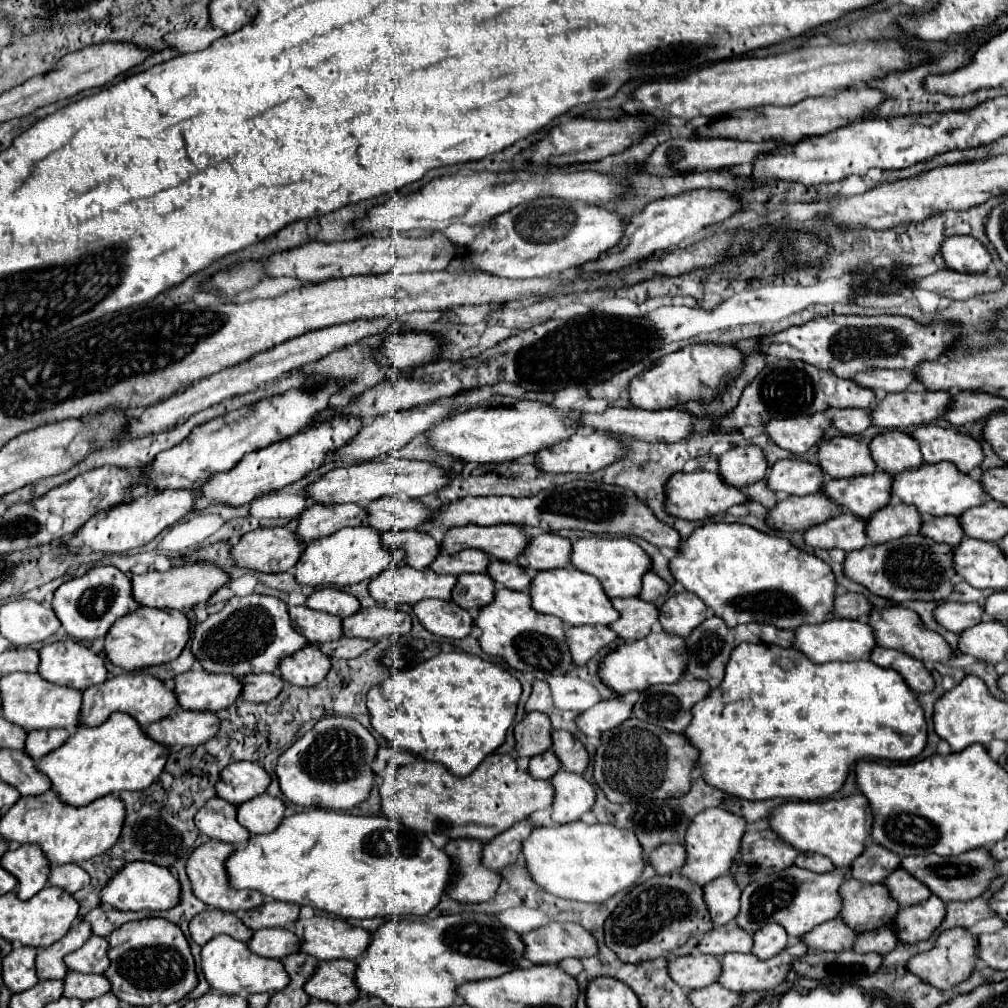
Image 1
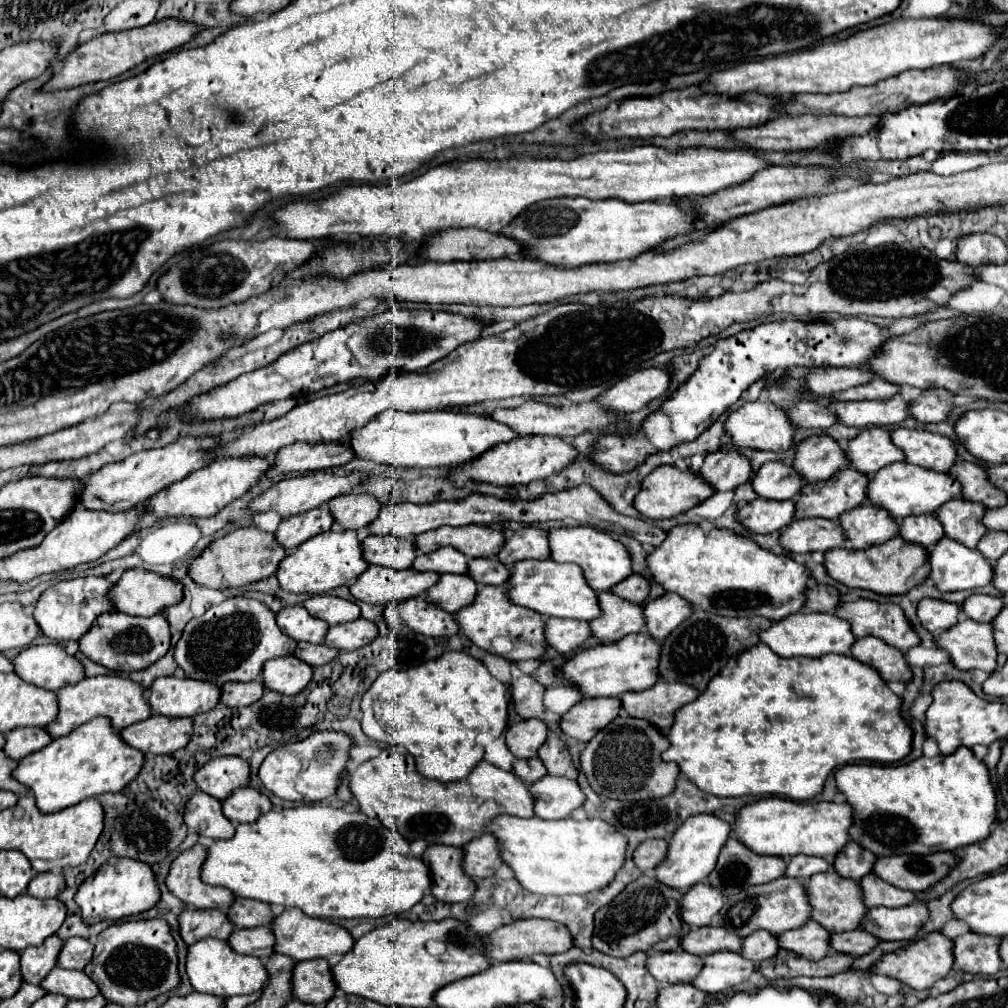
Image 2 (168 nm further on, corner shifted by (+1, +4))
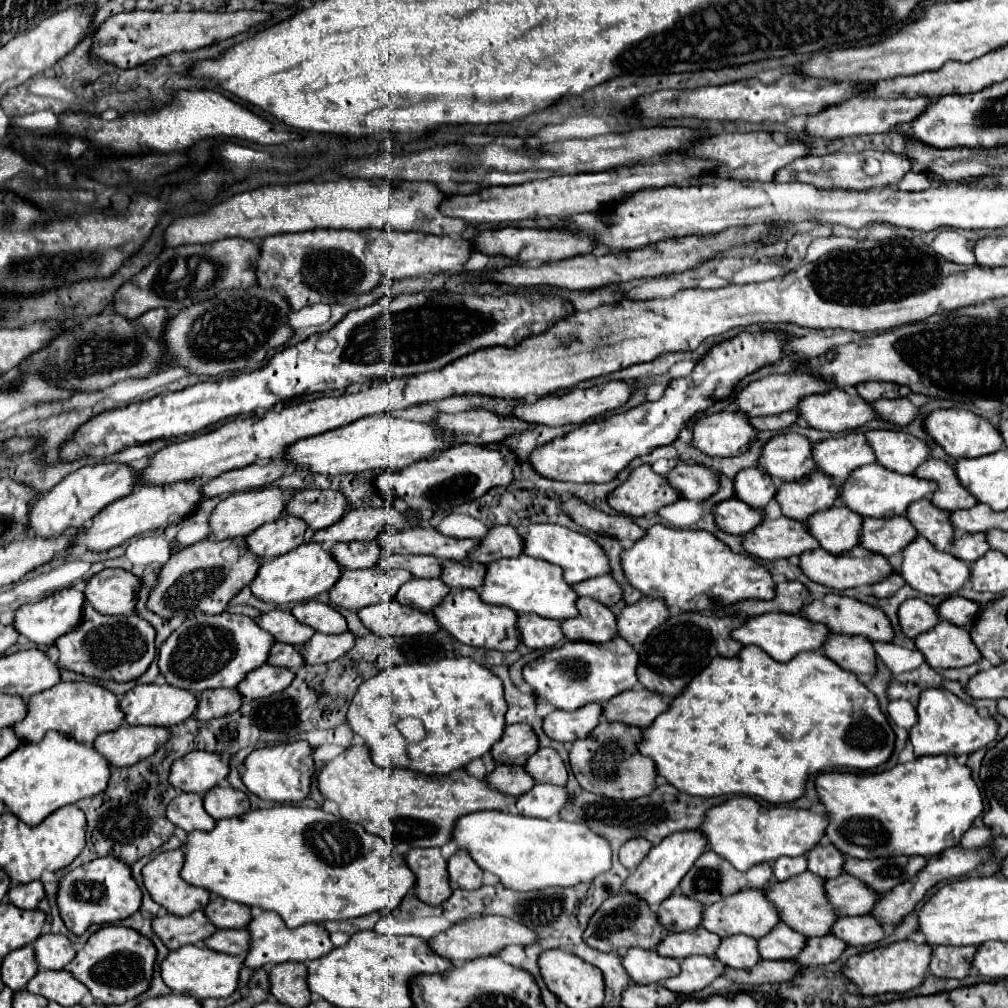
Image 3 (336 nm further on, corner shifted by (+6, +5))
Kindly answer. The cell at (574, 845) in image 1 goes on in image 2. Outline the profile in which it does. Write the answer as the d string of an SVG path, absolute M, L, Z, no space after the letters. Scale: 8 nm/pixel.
M494 817L490 827L486 829L490 835L498 839L500 845L500 859L514 871L514 877L520 885L530 893L542 895L568 895L568 893L592 893L604 889L624 865L626 859L626 837L616 833L612 825L600 819L560 819L560 821L546 821L540 817L522 819L522 817Z

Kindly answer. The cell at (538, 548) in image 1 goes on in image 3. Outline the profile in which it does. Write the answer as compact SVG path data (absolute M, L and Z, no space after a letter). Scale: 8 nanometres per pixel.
M493 526L489 534L481 540L479 548L475 548L469 558L481 564L489 564L491 560L519 556L523 554L523 548L525 548L525 540L519 534L519 530L511 526Z

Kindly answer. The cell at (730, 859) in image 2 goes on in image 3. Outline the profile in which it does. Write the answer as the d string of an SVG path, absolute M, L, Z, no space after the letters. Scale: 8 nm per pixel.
M705 850L703 856L695 862L695 866L687 872L687 876L683 878L681 882L681 892L691 896L691 898L697 898L701 900L705 906L709 904L715 904L719 900L723 900L725 896L731 896L735 892L739 892L743 886L755 886L755 888L763 888L773 876L773 870L767 862L763 864L757 864L757 866L751 866L747 872L739 872L737 868L731 866L731 862L727 860L721 860L719 854L711 852L711 850Z

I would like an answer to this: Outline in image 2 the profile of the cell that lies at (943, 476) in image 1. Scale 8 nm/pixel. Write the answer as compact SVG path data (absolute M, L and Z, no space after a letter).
M892 463L884 469L876 471L866 487L866 497L872 505L886 509L892 519L900 521L908 515L920 515L920 513L934 513L944 501L950 501L952 497L960 497L960 483L952 481L946 473L928 471L910 463Z

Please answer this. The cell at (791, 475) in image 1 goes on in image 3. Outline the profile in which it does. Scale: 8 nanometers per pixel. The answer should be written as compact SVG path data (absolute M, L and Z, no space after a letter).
M745 468L735 476L735 498L751 504L753 508L765 508L775 498L777 486L767 472L759 468Z

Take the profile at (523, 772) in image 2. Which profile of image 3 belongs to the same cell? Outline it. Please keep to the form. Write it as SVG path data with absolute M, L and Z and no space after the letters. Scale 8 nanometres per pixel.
M497 764L497 768L487 776L487 782L499 792L505 792L515 798L521 796L523 792L529 792L535 784L535 780L527 776L523 766L507 766L507 764Z

